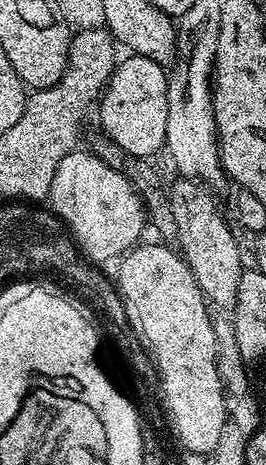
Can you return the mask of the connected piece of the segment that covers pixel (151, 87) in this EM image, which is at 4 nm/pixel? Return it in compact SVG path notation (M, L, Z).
M126 55L114 66L114 74L110 76L105 89L100 94L100 104L97 106L98 117L102 120L105 140L111 141L123 149L130 157L151 157L157 154L166 144L168 131L168 80L167 70L163 64L147 57Z

